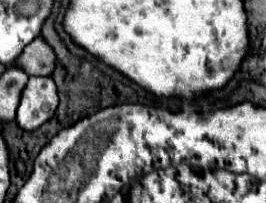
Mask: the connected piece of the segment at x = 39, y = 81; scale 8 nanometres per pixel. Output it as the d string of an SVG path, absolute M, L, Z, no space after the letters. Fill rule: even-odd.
M30 77L22 91L22 101L16 111L16 123L22 131L34 131L44 125L58 107L58 93L52 77Z

